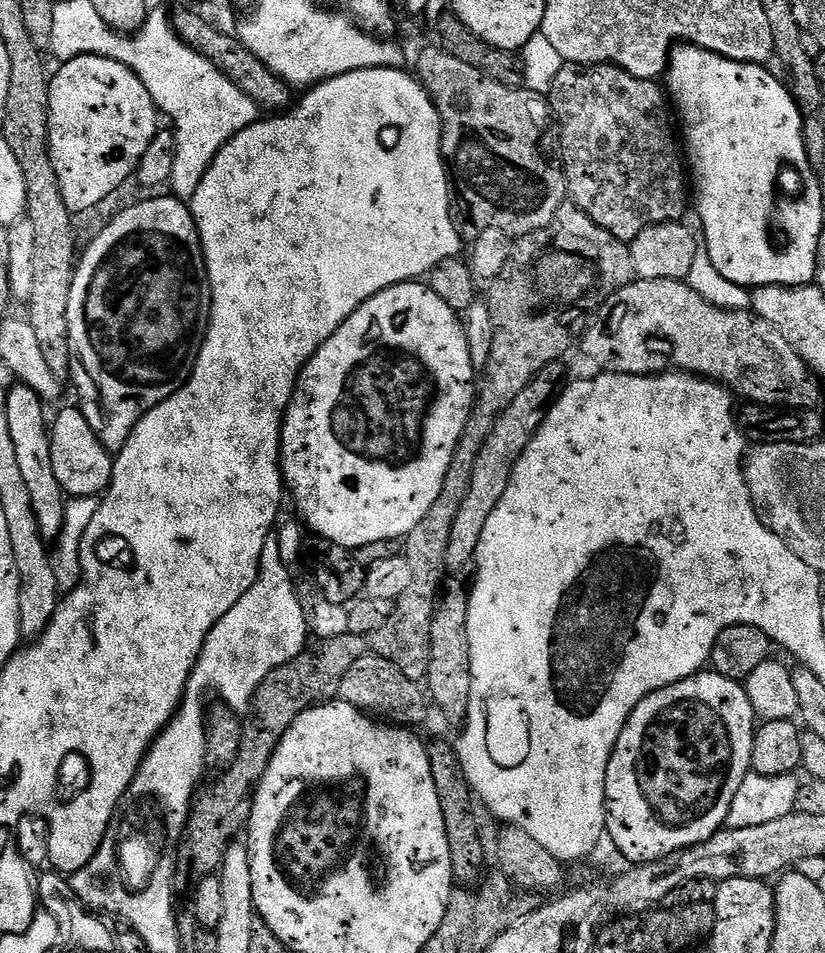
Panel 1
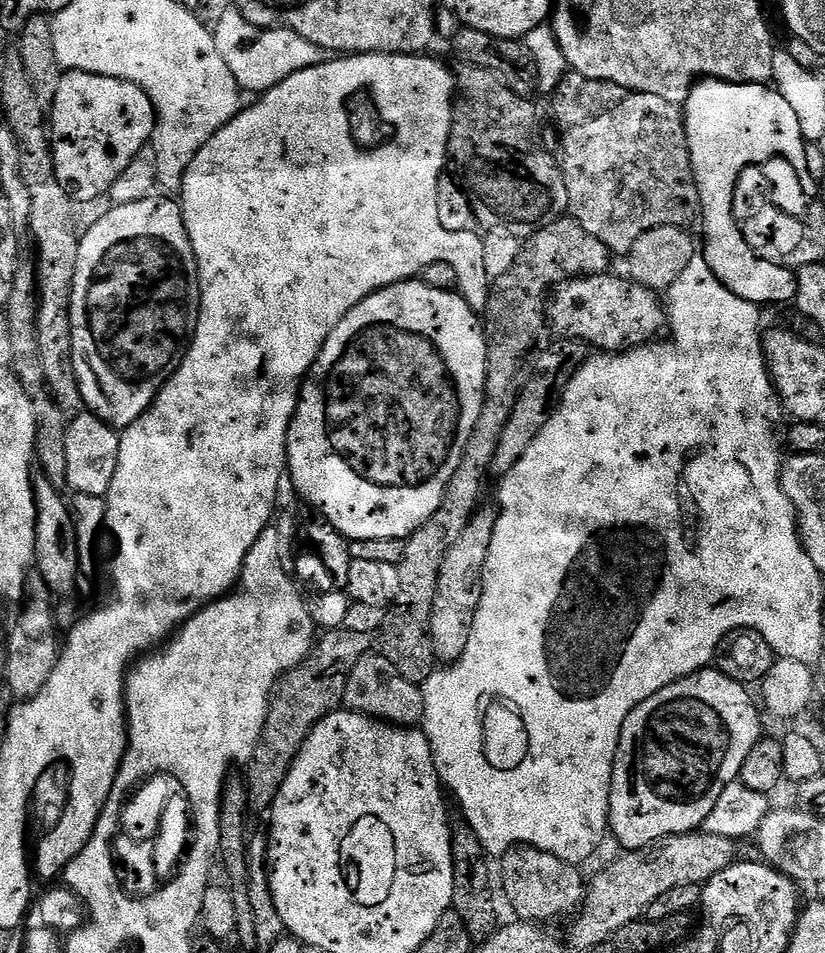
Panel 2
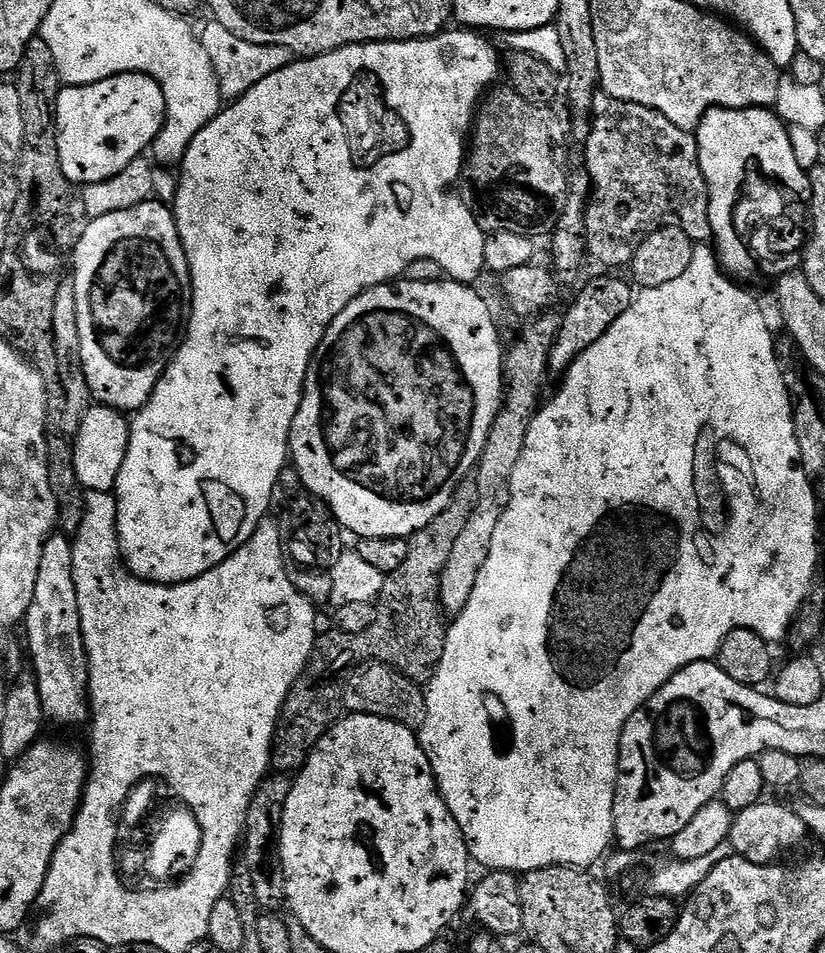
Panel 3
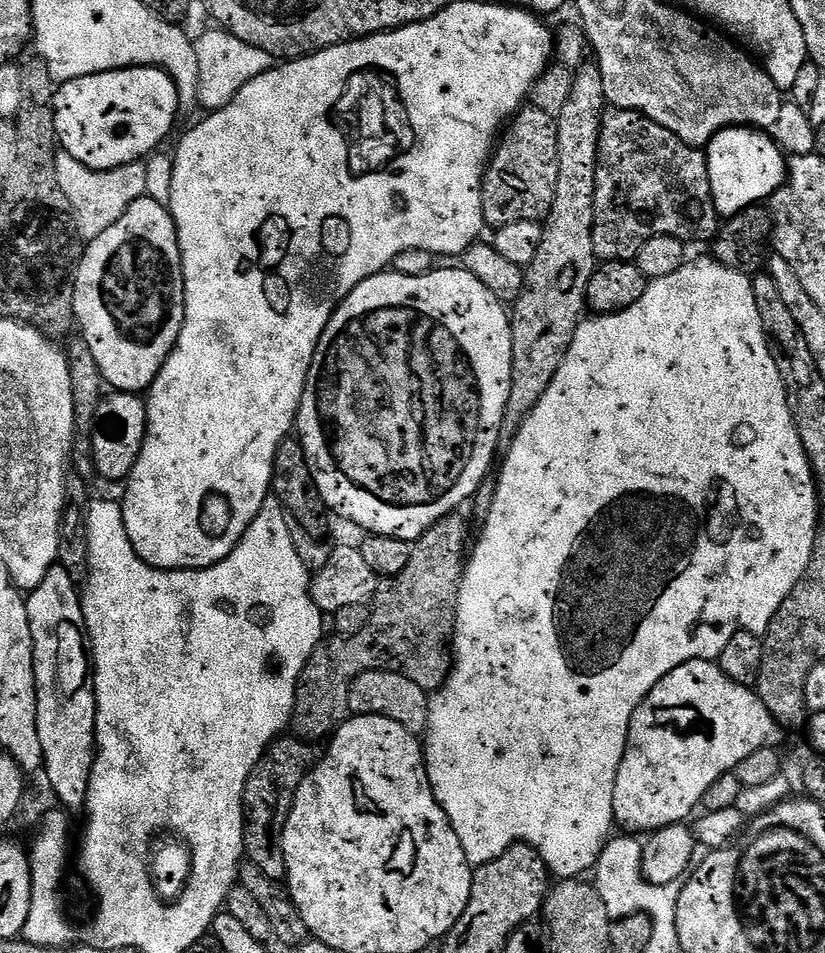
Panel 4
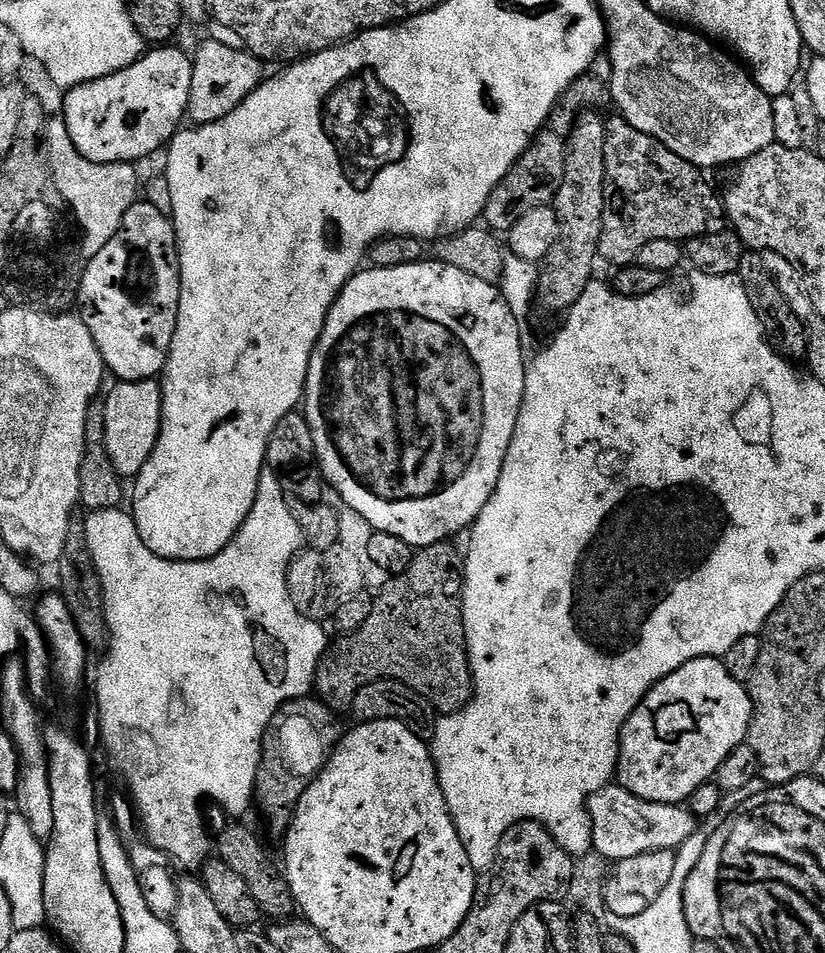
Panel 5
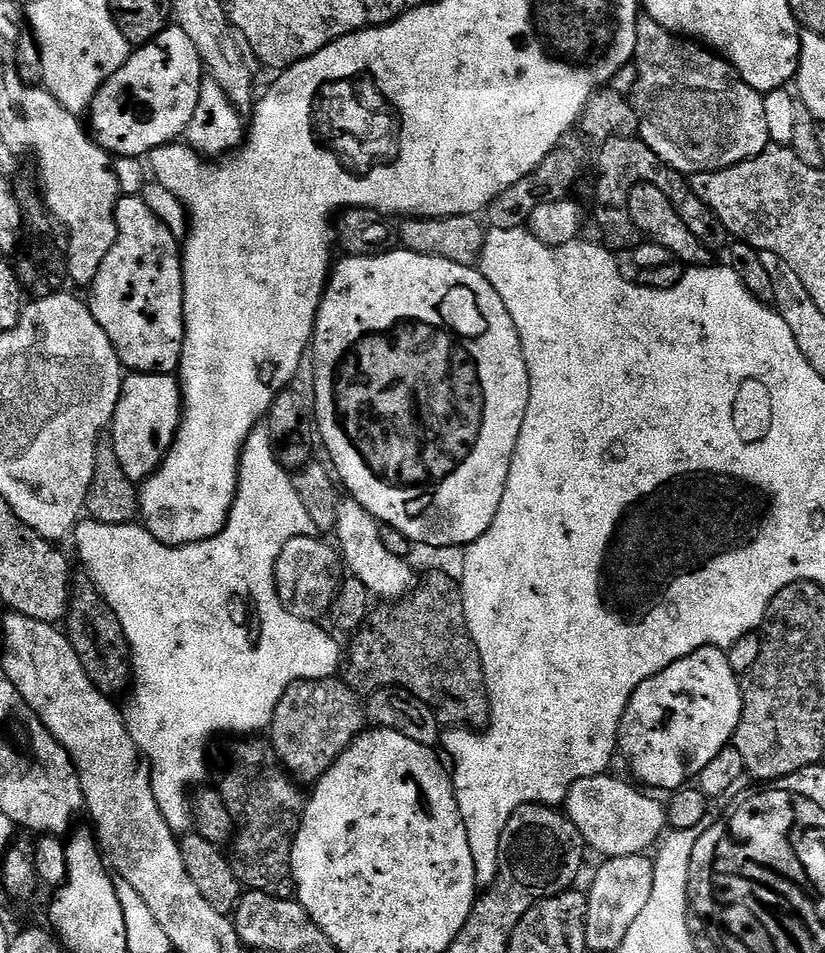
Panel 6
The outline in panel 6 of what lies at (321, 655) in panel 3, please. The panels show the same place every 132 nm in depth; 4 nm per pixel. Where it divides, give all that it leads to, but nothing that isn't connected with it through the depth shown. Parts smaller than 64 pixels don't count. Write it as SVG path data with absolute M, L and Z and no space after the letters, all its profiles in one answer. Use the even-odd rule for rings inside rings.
M436 572L433 576L428 576L419 581L416 587L406 596L401 596L395 602L384 602L379 605L381 608L371 613L368 619L364 621L363 628L351 637L352 645L346 648L346 663L342 668L342 679L349 688L360 694L371 694L377 692L380 688L394 688L403 690L413 700L419 700L421 704L428 704L430 710L436 715L437 720L444 726L459 726L469 730L483 730L488 726L488 717L492 711L488 705L488 691L486 690L486 678L482 670L482 658L474 646L472 636L468 632L468 623L466 622L466 610L464 609L464 595L460 593L460 585L454 579L443 576L442 573Z

